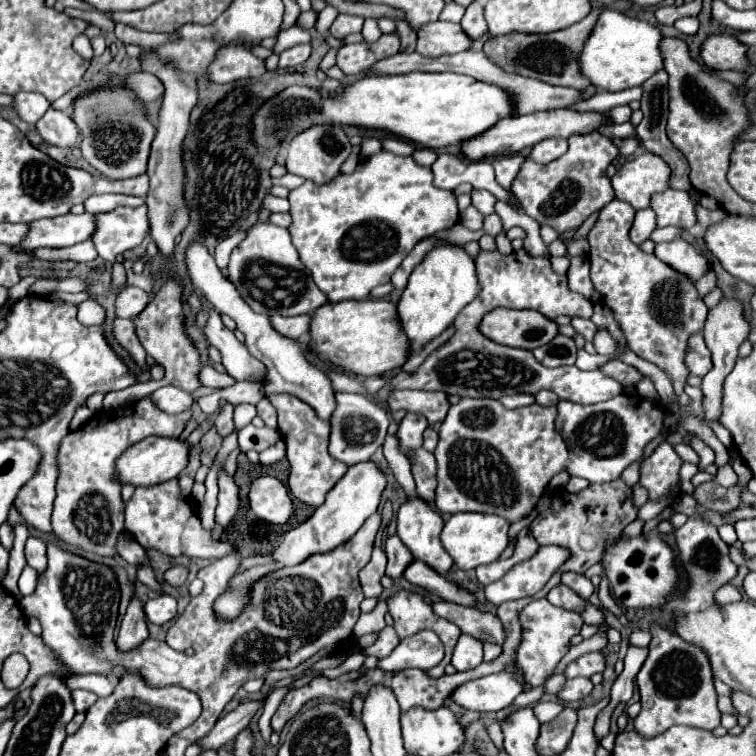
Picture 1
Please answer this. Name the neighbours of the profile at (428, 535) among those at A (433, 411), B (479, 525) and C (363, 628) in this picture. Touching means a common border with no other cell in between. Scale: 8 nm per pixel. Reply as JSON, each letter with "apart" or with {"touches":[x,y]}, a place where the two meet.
{"A":"apart","B":{"touches":[443,545]},"C":"apart"}

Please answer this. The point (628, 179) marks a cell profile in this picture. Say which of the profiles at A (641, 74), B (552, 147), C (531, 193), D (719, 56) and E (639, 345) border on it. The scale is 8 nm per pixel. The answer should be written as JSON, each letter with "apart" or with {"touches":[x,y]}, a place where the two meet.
{"A":"apart","B":"apart","C":{"touches":[612,188]},"D":"apart","E":{"touches":[626,202]}}

